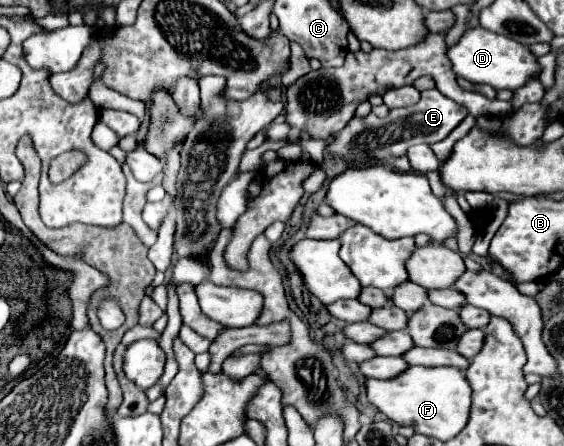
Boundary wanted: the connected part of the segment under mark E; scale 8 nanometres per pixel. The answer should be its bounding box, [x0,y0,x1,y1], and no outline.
[327,88,467,166]

